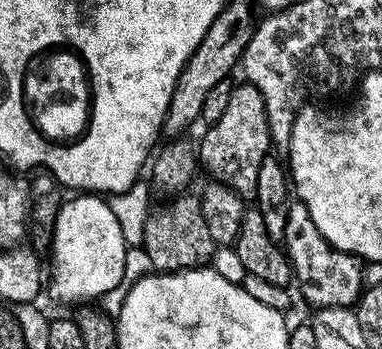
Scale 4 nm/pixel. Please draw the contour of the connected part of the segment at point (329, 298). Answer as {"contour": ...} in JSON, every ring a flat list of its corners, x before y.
{"contour":[[300,202,291,203,288,210,288,226,286,227,286,238,284,241,284,251,290,258,290,266,294,269,296,277,296,288,302,291,302,296,311,304,314,310,326,310,322,308,346,308,357,305,358,297,364,291,362,284,362,268,359,257,349,256,347,252,338,252,328,241,316,230,308,210]]}

